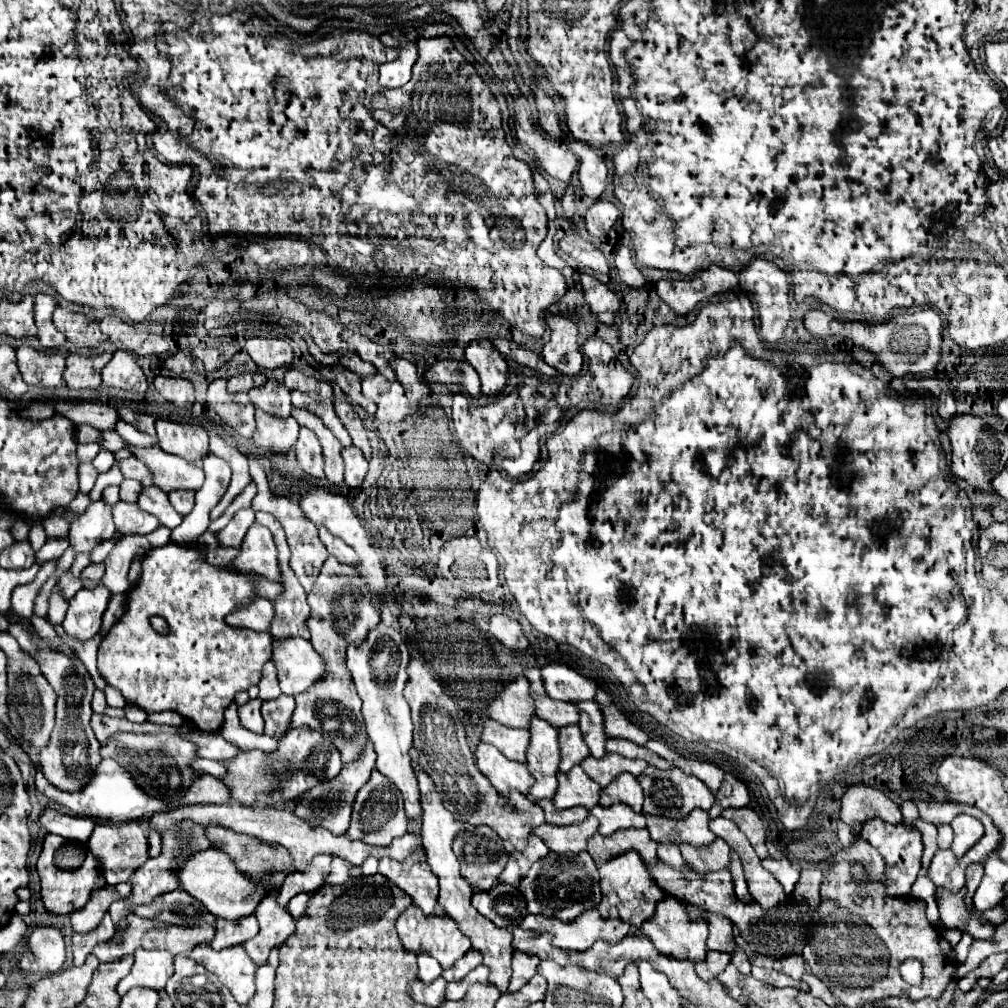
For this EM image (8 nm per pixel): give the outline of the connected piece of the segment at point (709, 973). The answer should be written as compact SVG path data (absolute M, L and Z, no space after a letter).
M709 950L709 952L707 952L705 962L697 966L697 974L699 974L699 978L701 978L701 980L709 982L709 980L717 978L717 976L725 970L725 966L727 966L729 962L731 962L731 954L711 952L711 950Z

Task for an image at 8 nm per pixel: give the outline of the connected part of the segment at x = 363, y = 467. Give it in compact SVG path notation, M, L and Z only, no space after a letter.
M355 446L343 450L343 460L345 460L345 484L349 488L359 488L367 474L367 460Z

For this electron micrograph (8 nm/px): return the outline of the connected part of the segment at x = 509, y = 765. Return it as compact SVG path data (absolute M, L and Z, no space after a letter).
M481 742L477 746L477 768L487 776L487 780L497 788L497 792L509 798L511 790L529 794L529 788L535 784L533 774L527 770L527 764L513 762L505 758L495 746Z

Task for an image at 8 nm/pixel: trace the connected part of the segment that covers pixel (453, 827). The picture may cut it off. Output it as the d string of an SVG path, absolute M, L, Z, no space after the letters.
M411 746L411 762L413 762L413 770L419 778L419 790L421 790L421 806L423 806L423 828L421 828L421 842L425 846L425 854L427 854L427 862L433 870L433 874L439 878L439 906L447 912L447 916L451 916L459 930L471 940L473 948L483 952L483 964L491 968L489 980L491 984L495 984L501 992L507 990L509 978L511 978L511 932L507 932L505 928L497 928L495 924L491 924L487 918L483 918L473 906L471 906L471 886L461 878L459 874L459 862L457 856L451 850L451 842L455 840L455 836L465 828L465 824L461 820L457 820L447 806L443 806L443 798L441 794L435 790L435 782L431 782L429 774L425 770L421 770L419 766L419 752L415 750L415 746Z

